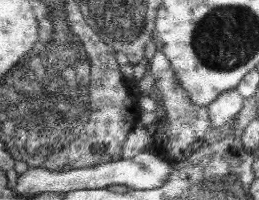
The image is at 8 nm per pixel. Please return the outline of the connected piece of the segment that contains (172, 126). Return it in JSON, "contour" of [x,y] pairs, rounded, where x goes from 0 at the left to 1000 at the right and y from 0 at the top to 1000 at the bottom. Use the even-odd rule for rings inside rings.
{"contour":[[[602,255],[568,320],[579,325],[579,360],[595,395],[591,430],[602,435],[622,480],[622,505],[610,510],[622,545],[633,550],[629,585],[641,590],[645,620],[633,750],[641,750],[641,780],[660,790],[660,810],[710,800],[757,745],[846,705],[888,665],[888,635],[903,630],[915,575],[896,580],[865,630],[842,640],[811,630],[811,575],[803,575],[799,540],[734,520],[722,470],[703,455],[695,410],[680,410],[653,340],[649,300],[625,260]]]}

